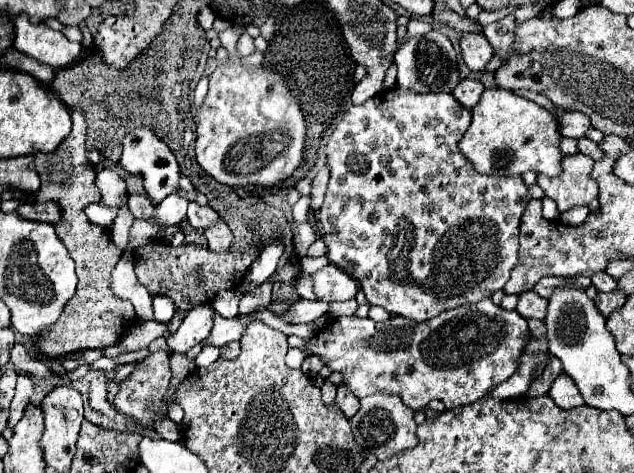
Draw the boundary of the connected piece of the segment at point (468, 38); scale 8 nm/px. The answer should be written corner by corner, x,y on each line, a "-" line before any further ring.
469,32
461,38
461,54
469,70
483,72
485,66
491,62
493,48
481,32

